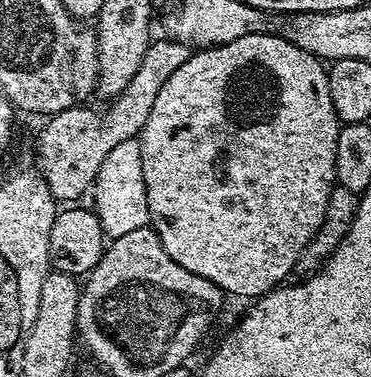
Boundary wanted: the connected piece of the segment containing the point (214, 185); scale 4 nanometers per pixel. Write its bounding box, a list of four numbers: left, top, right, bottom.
[137,33,340,301]

